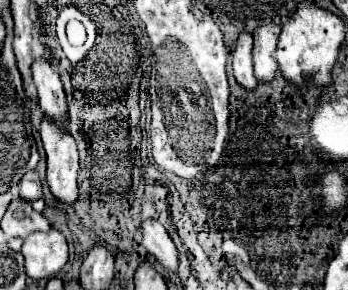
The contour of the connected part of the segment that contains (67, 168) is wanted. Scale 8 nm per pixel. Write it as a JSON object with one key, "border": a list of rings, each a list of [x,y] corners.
{"border":[[[41,120],[41,140],[47,154],[47,184],[53,196],[65,204],[77,200],[77,146],[69,130],[57,130]]]}

